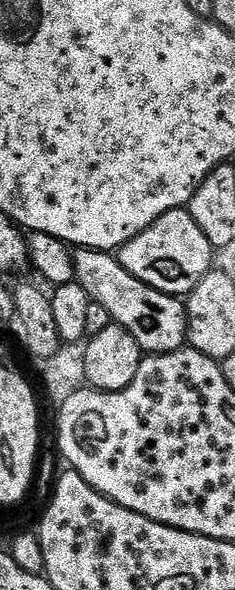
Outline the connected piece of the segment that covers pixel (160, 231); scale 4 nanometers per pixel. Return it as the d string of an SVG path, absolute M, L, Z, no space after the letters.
M185 207L167 210L163 216L155 219L155 223L151 223L151 227L116 250L115 256L128 273L135 275L135 279L174 295L190 294L215 265L213 245Z

